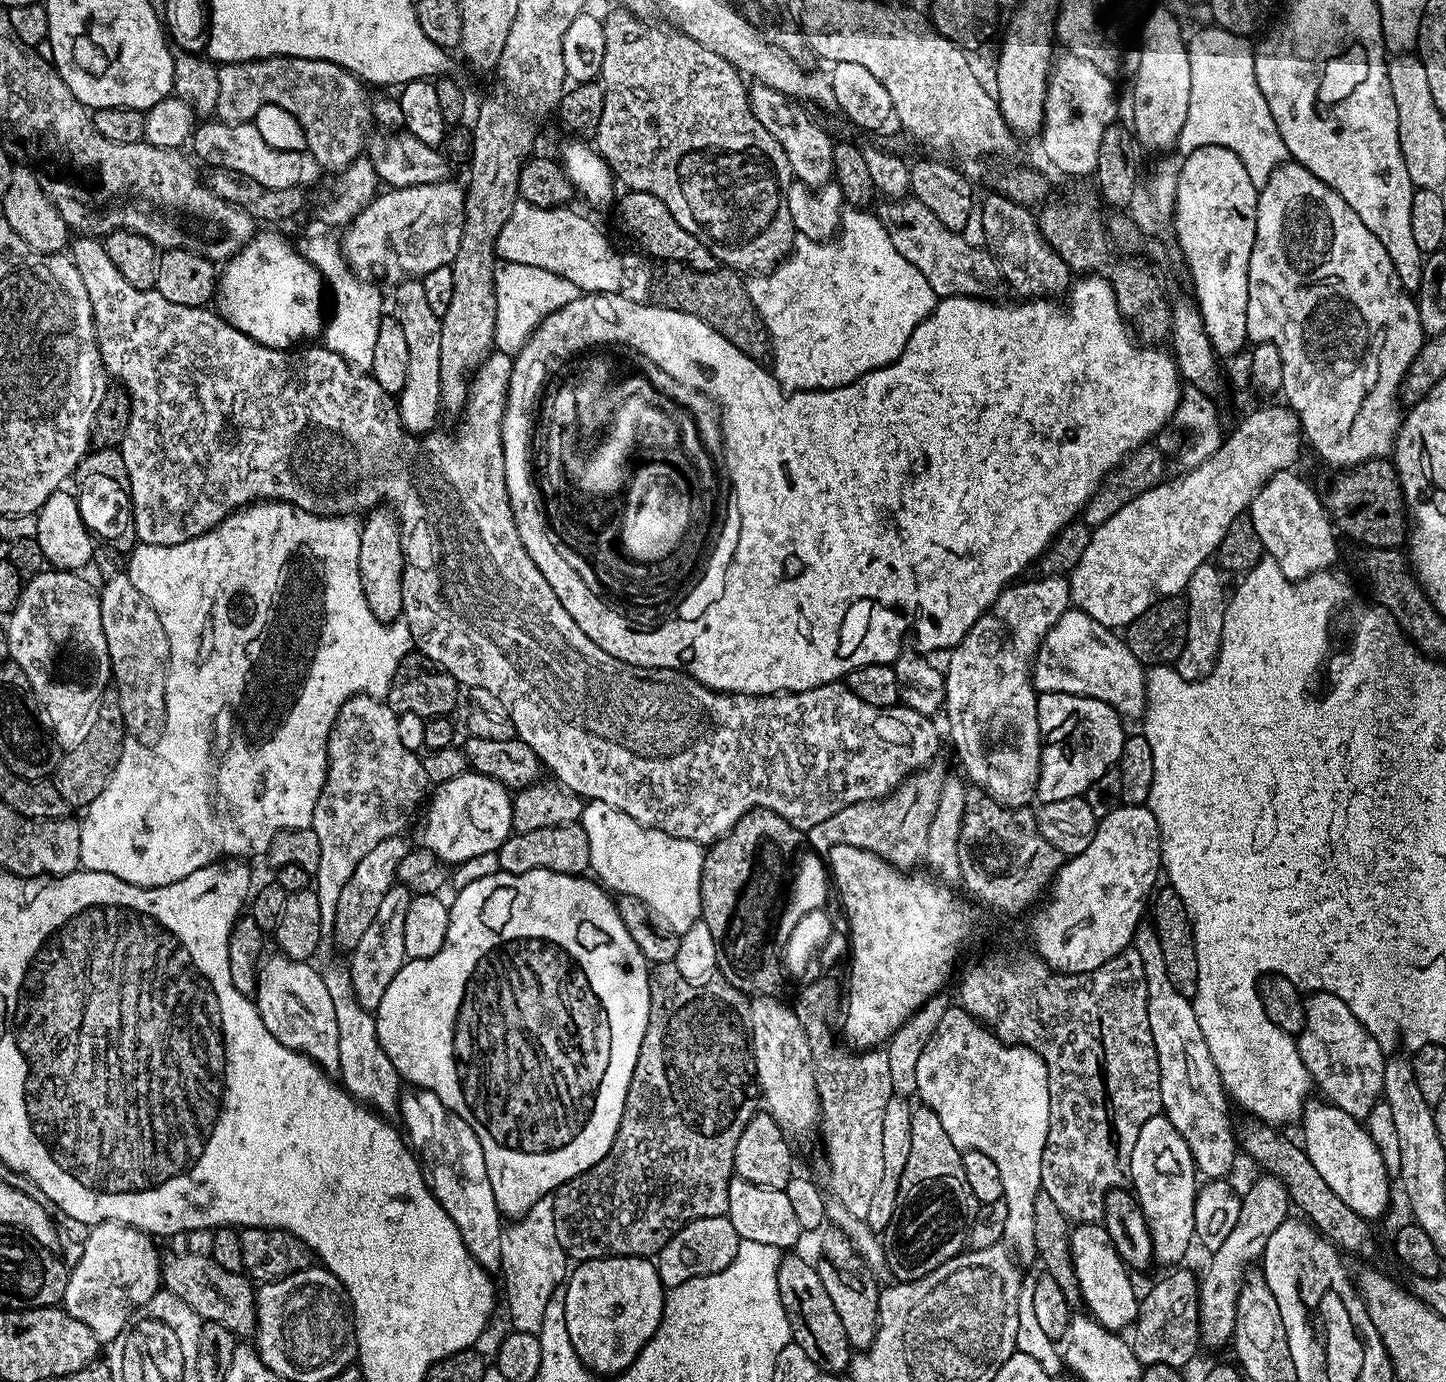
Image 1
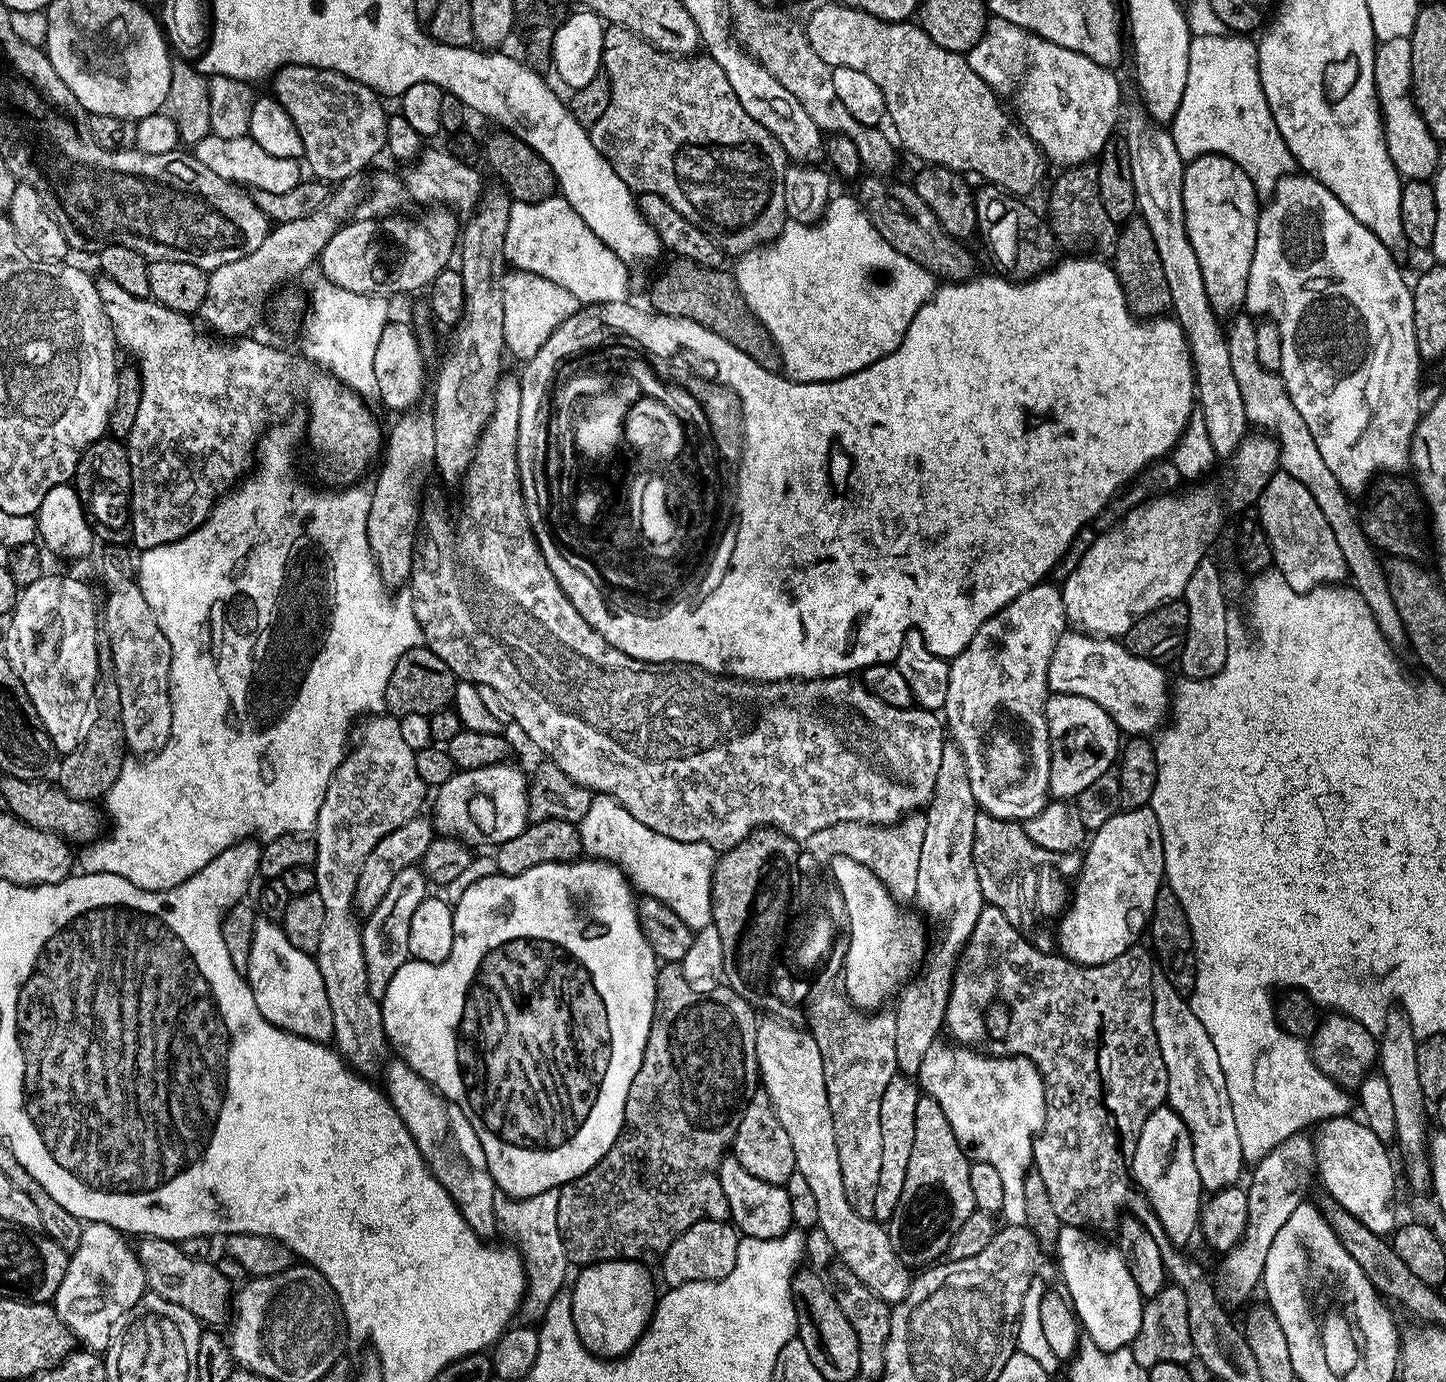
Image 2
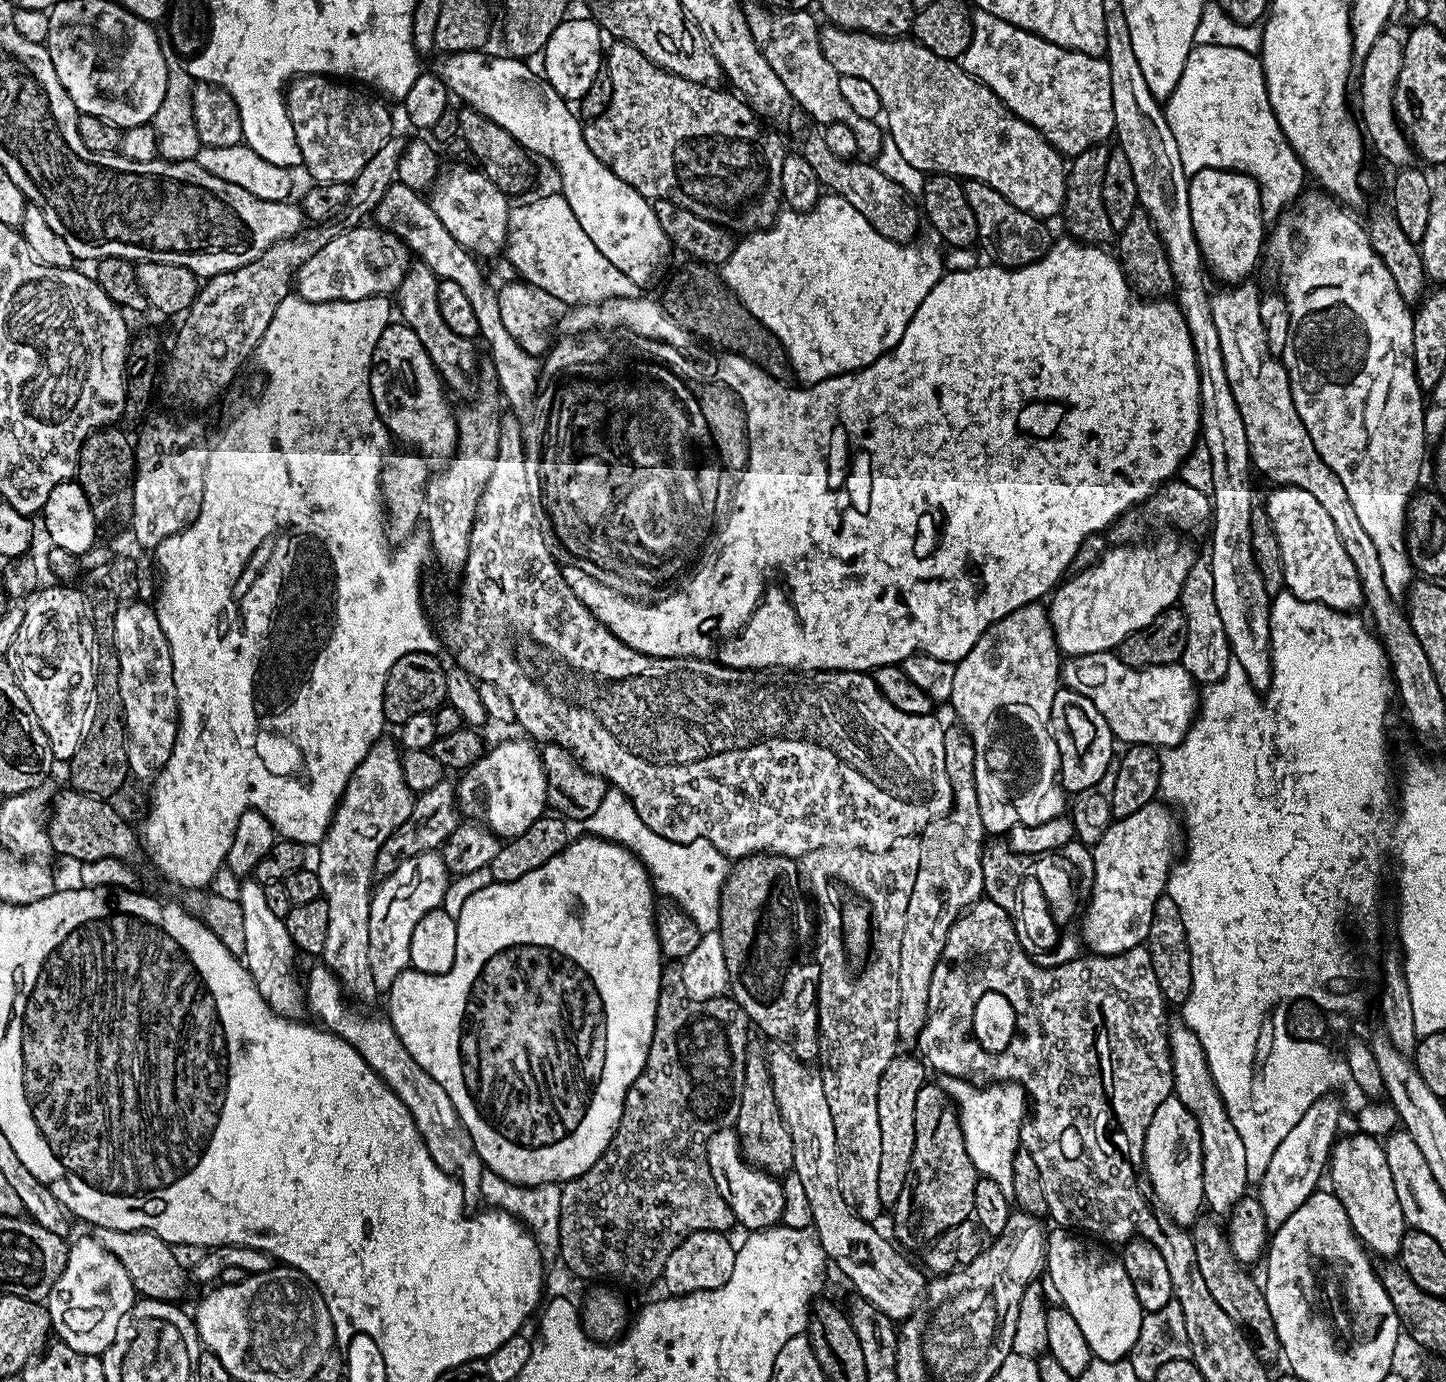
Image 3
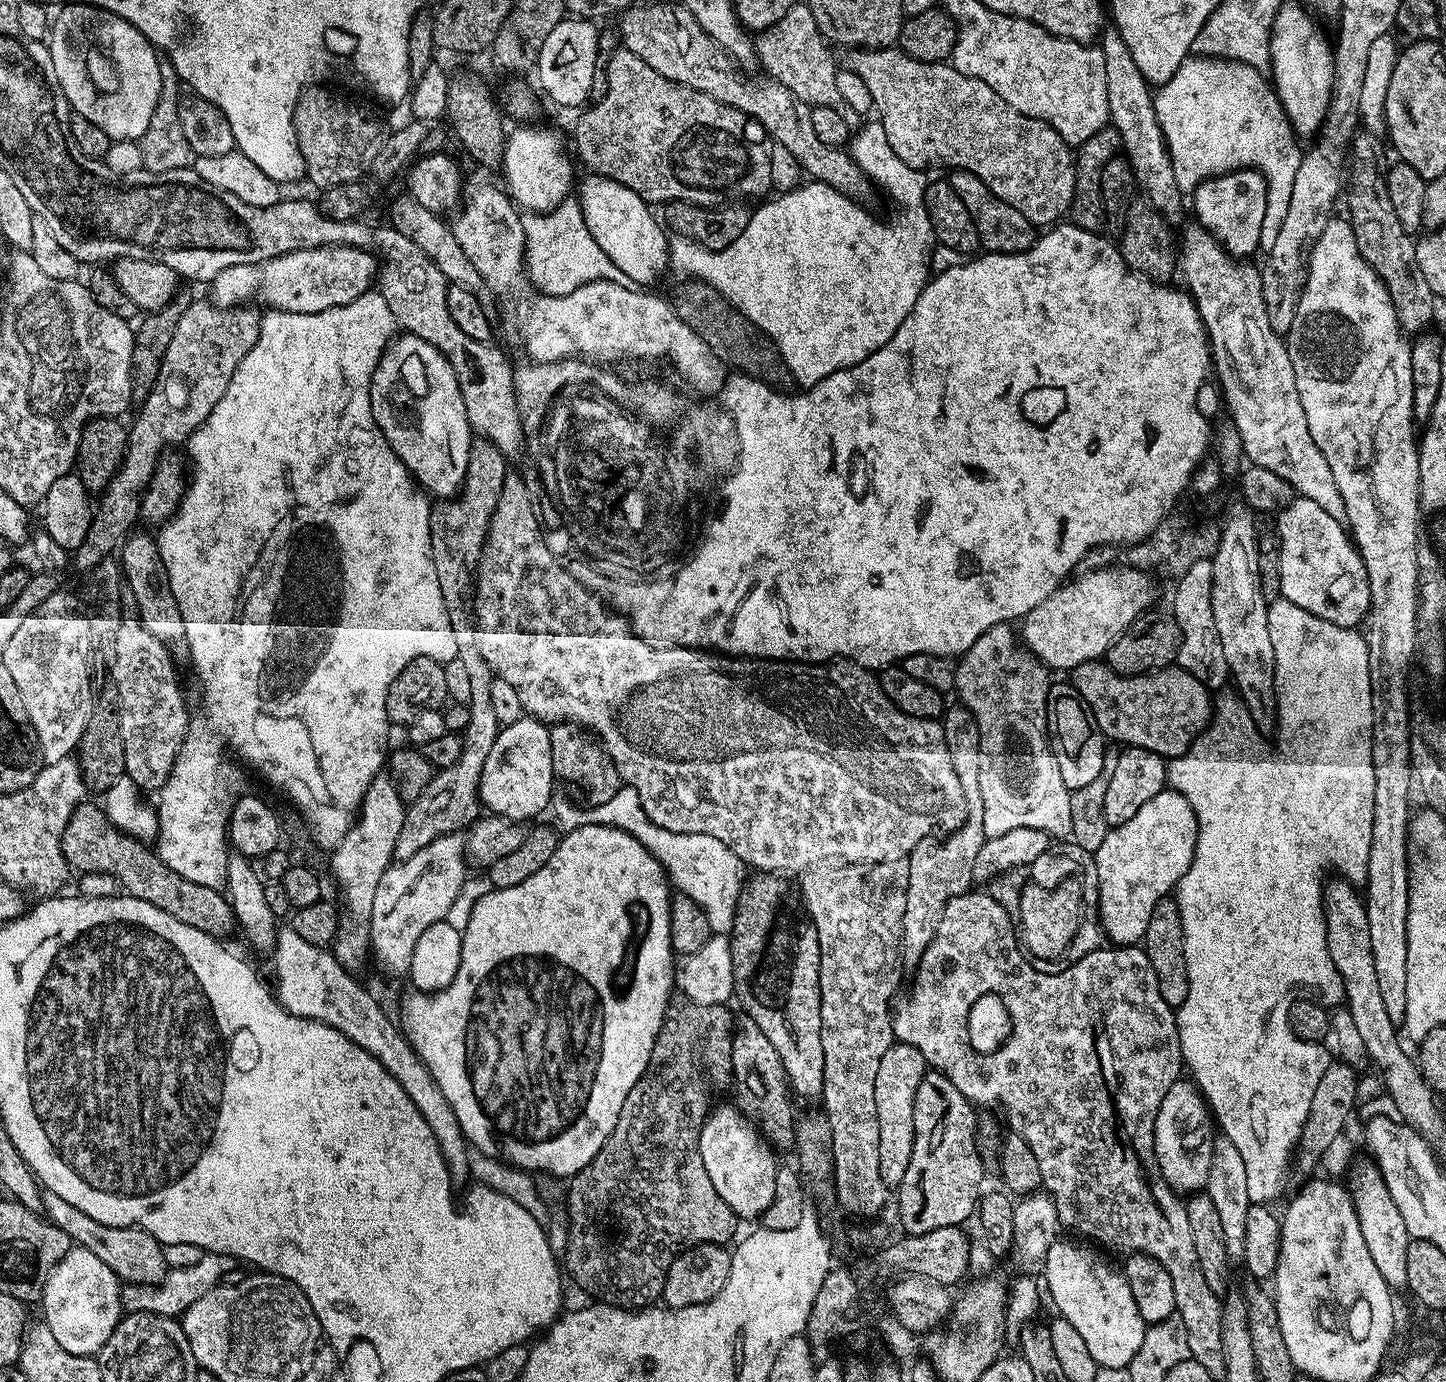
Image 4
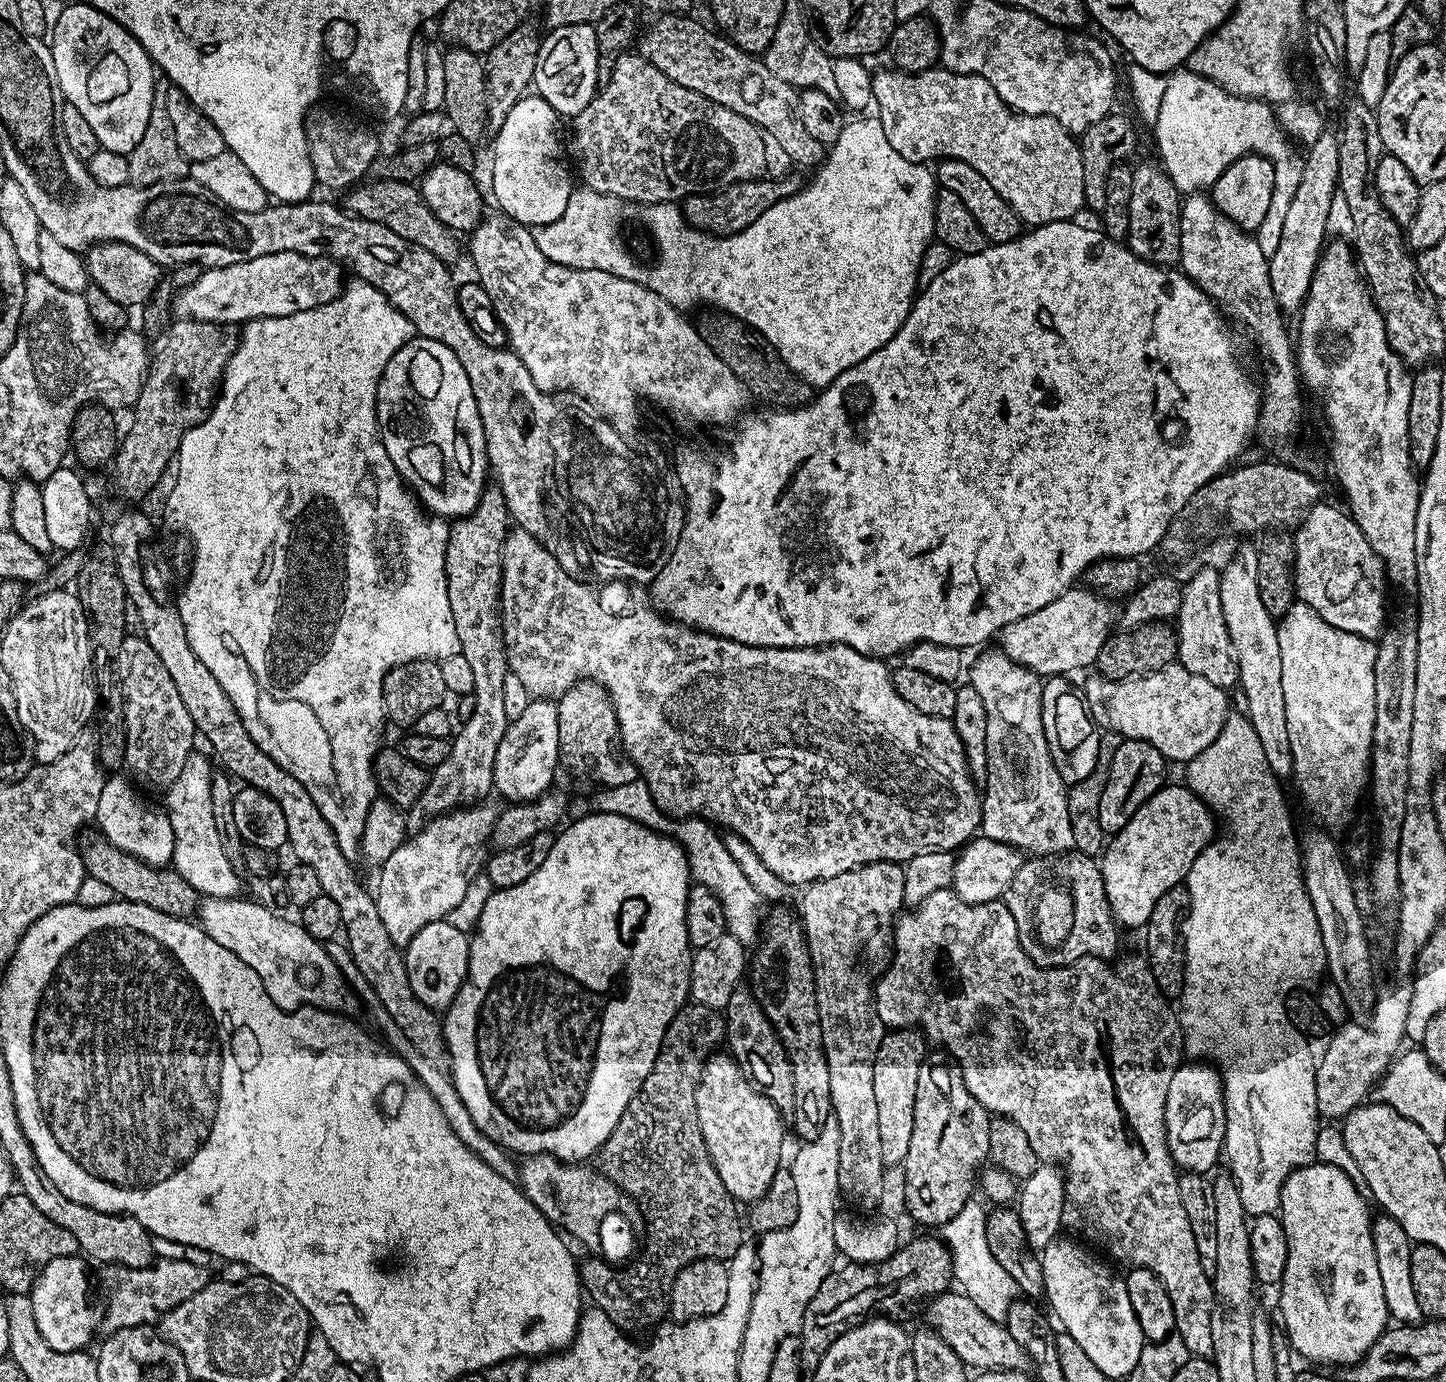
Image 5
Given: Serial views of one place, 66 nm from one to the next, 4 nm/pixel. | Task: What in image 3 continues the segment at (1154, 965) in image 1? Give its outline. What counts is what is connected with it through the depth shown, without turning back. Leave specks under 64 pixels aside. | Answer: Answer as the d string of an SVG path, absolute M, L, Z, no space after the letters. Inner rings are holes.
M1177 1022L1166 1032L1168 1051L1172 1053L1174 1094L1194 1114L1202 1138L1202 1190L1204 1203L1217 1217L1224 1218L1249 1191L1246 1174L1245 1145L1230 1120L1214 1078L1200 1037L1183 1022Z

